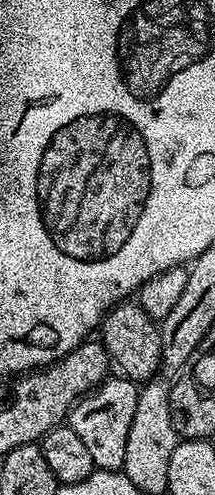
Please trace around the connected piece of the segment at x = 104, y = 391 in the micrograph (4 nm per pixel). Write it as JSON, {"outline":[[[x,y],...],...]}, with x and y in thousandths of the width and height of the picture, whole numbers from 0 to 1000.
{"outline":[[[567,758],[498,760],[470,778],[428,792],[372,804],[326,824],[316,865],[372,879],[391,905],[428,919],[442,947],[563,949],[577,935],[581,905],[595,891],[595,869],[609,863],[614,840],[633,830],[647,780]]]}

